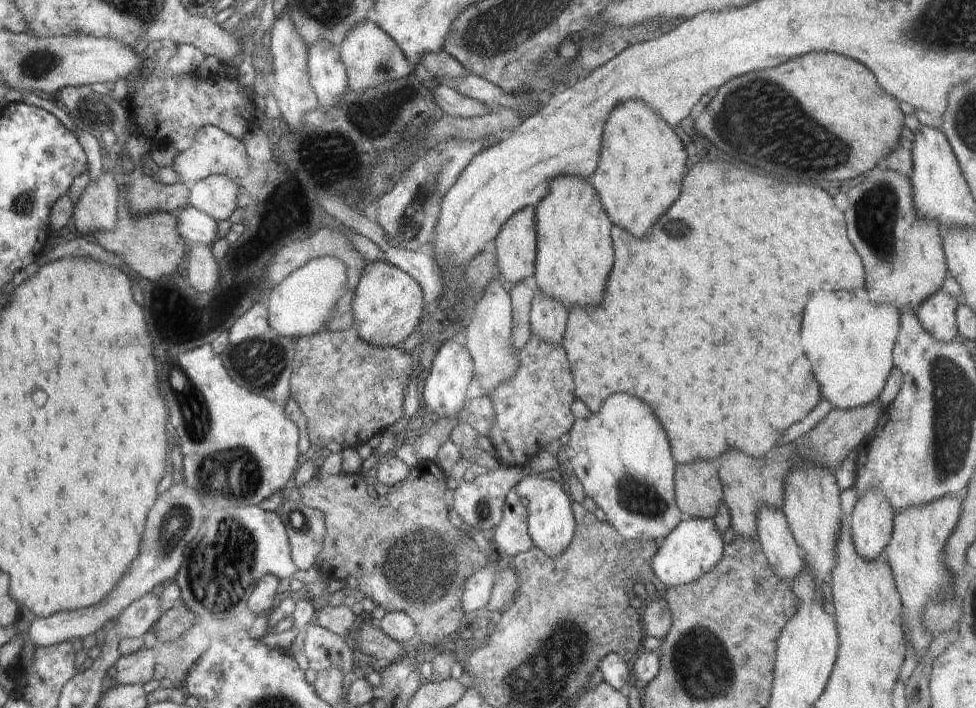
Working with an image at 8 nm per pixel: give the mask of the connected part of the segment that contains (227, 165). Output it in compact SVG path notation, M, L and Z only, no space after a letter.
M206 126L195 136L195 141L190 148L179 152L172 164L180 182L193 184L196 181L208 178L208 176L228 176L234 182L244 180L251 170L251 159L247 154L244 143L236 140L230 134L226 134L215 126Z

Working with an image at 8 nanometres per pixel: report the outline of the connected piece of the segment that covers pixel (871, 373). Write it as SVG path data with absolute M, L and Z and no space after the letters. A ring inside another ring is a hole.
M866 285L860 290L856 290L856 294L850 294L850 292L816 292L814 296L810 296L808 304L806 304L806 310L804 310L804 318L802 318L802 348L808 356L808 362L812 366L812 372L814 372L814 378L818 380L820 384L820 392L822 392L822 399L828 400L830 404L836 409L840 410L851 410L852 408L862 408L870 404L870 402L875 402L883 391L884 385L886 384L888 375L894 367L893 364L893 348L896 344L896 339L898 334L900 334L900 318L899 311L896 306L888 304L886 302L870 302L868 300L868 290L866 290Z

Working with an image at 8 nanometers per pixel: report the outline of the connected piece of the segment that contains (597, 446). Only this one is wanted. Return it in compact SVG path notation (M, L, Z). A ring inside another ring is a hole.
M612 394L606 402L602 402L602 406L596 414L591 414L587 419L575 419L569 433L570 440L568 440L566 446L563 446L564 449L562 451L564 463L568 466L569 470L576 475L576 478L578 478L584 487L586 496L590 496L590 498L596 502L598 508L606 514L606 520L618 531L620 536L623 536L626 540L654 540L661 542L678 526L678 523L683 518L681 517L680 509L675 500L674 477L676 462L674 458L672 458L672 454L670 454L670 444L668 444L668 438L666 438L664 428L660 426L658 418L652 414L652 410L650 410L642 400L638 400L638 398L634 398L634 396L628 396L628 394Z

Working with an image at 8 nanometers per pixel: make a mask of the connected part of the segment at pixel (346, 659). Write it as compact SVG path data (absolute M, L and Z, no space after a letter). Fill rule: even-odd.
M307 625L304 654L312 672L320 674L324 670L338 666L348 673L358 662L348 637L338 636L318 625Z

